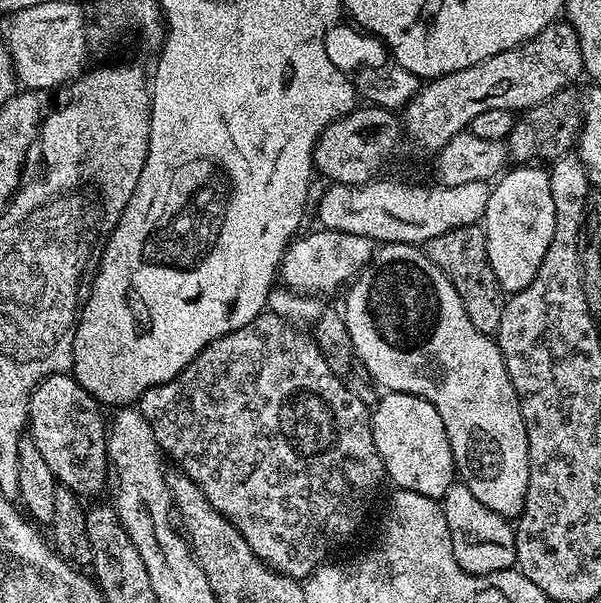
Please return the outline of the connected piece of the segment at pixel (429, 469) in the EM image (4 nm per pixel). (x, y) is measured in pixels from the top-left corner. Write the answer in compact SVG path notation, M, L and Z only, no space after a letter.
M388 391L377 400L371 414L374 447L384 464L387 480L392 480L396 489L442 499L458 474L446 427L442 427L442 415L434 411L434 403L418 395Z

